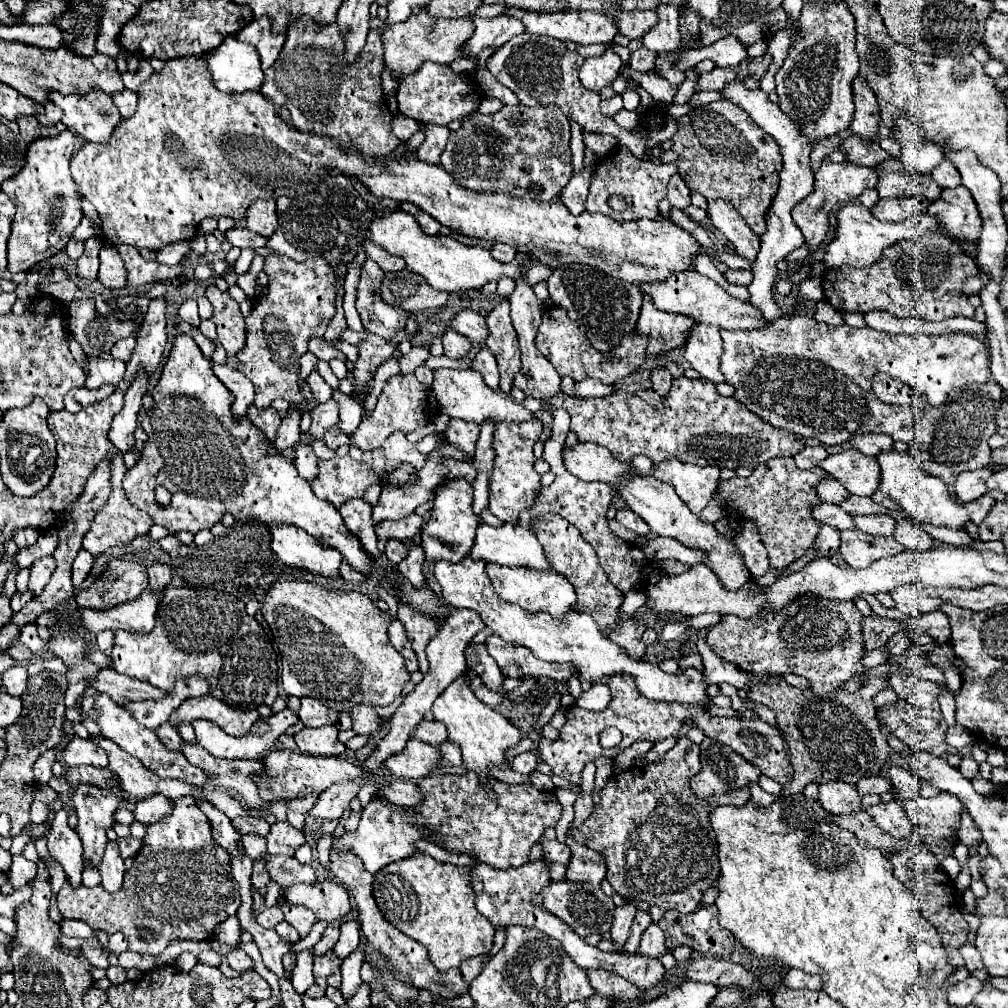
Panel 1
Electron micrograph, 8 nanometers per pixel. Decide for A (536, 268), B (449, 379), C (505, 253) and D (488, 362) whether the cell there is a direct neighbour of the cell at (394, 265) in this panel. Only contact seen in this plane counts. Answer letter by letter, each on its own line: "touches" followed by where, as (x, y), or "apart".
A: touches (389, 252)
B: apart
C: apart
D: apart

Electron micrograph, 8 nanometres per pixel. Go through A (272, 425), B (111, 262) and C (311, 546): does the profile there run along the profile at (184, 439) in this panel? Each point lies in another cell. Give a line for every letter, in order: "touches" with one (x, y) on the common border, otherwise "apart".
A: touches (259, 428)
B: apart
C: touches (298, 527)

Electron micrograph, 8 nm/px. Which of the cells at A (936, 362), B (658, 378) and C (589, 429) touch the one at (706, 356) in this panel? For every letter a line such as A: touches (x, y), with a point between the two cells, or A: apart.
A: touches (721, 355)
B: apart
C: touches (708, 380)

